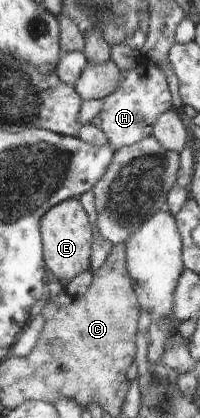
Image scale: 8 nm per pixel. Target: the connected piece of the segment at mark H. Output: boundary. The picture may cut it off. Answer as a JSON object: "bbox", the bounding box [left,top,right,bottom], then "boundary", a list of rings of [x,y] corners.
{"bbox":[98,53,173,150],"boundary":[[[140,53],[135,59],[135,67],[120,71],[120,75],[119,87],[102,99],[103,105],[98,113],[101,118],[100,128],[114,150],[135,145],[141,139],[149,137],[153,133],[153,125],[157,118],[172,108],[171,99],[173,99],[167,85],[166,74],[147,57],[147,54]]]}

